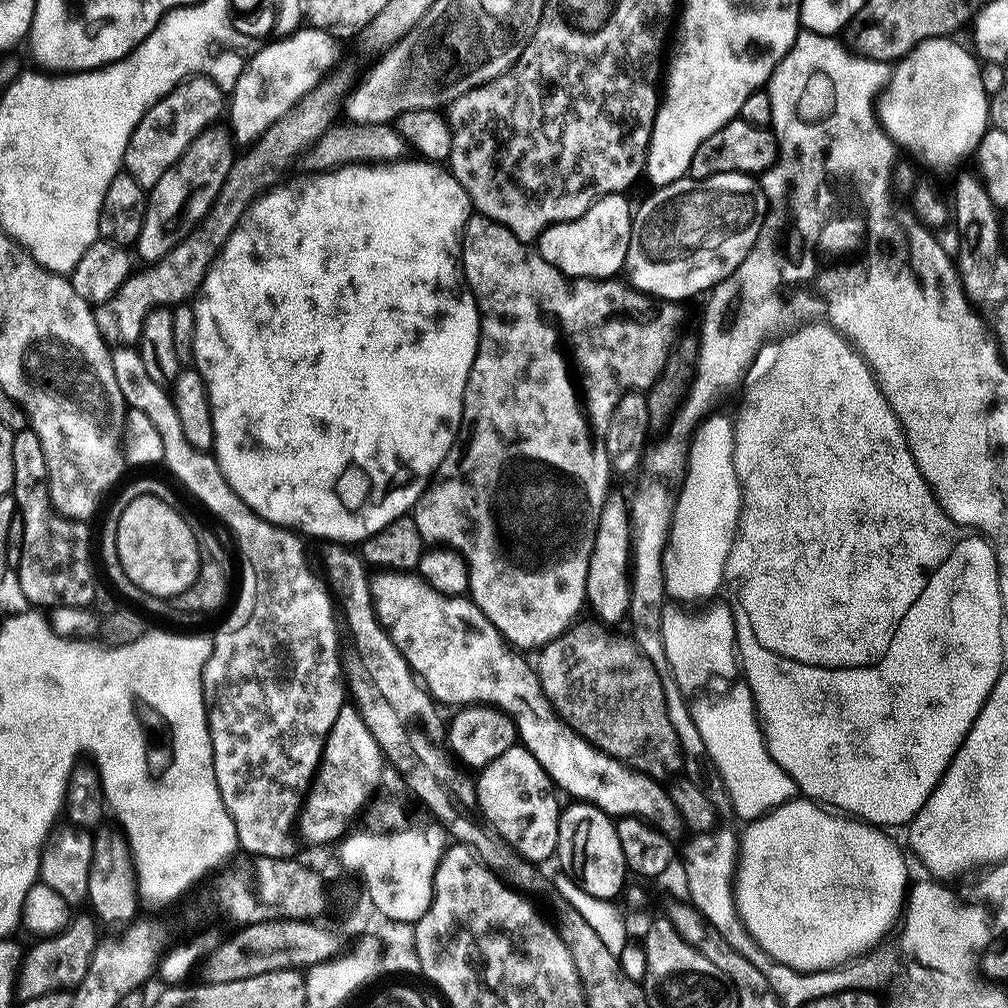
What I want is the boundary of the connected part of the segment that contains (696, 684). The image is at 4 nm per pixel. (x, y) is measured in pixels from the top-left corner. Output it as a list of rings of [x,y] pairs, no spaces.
[[[668,602],[664,613],[658,617],[664,660],[680,691],[684,694],[696,692],[715,676],[720,680],[731,681],[731,676],[738,672],[736,623],[732,620],[731,607],[724,603],[716,604],[705,612],[683,612],[682,609]]]

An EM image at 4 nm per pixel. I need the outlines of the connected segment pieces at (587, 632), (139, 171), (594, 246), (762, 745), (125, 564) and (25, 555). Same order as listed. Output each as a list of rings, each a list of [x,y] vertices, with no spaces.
[[[581,622],[573,623],[564,631],[563,634],[555,636],[553,640],[548,644],[545,644],[543,648],[539,649],[537,656],[540,657],[538,657],[537,660],[534,660],[534,667],[536,670],[536,676],[540,679],[540,685],[544,691],[544,696],[550,703],[552,703],[552,708],[556,712],[557,716],[559,716],[565,724],[569,724],[573,732],[577,732],[577,734],[579,734],[583,740],[587,740],[593,748],[606,753],[607,756],[613,756],[613,758],[620,761],[621,764],[637,772],[646,773],[648,776],[651,776],[653,780],[664,782],[669,778],[675,777],[677,773],[679,773],[676,771],[680,768],[682,753],[678,734],[676,733],[677,728],[671,724],[670,714],[668,713],[667,698],[666,694],[663,692],[663,684],[660,681],[658,670],[640,651],[639,645],[629,639],[627,635],[626,637],[619,636],[619,634],[616,633],[616,630],[605,626],[600,622],[591,622],[592,624],[580,623]]]
[[[192,78],[177,84],[175,90],[168,92],[157,104],[150,106],[147,114],[140,119],[134,134],[130,134],[130,142],[126,146],[126,154],[122,165],[123,171],[138,186],[151,190],[166,174],[172,164],[190,146],[190,142],[205,128],[215,125],[224,108],[225,93],[213,80]]]
[[[612,192],[609,196],[601,196],[593,202],[578,218],[567,220],[561,224],[551,224],[544,230],[538,241],[538,251],[546,262],[553,264],[565,276],[587,276],[589,278],[612,278],[616,271],[624,268],[624,259],[630,246],[630,230],[632,229],[633,205],[628,205],[627,195]]]
[[[747,682],[733,683],[729,692],[713,700],[691,701],[692,727],[696,728],[705,743],[704,756],[712,759],[732,808],[741,816],[741,821],[751,822],[782,806],[797,795],[794,778],[770,758],[770,750],[764,741],[760,722],[756,719],[756,704]]]
[[[155,495],[134,498],[126,510],[122,510],[122,518],[118,518],[116,545],[122,570],[129,575],[130,582],[150,595],[177,596],[192,585],[200,569],[200,551],[190,526],[184,520],[184,512]]]
[[[31,427],[23,428],[13,435],[12,457],[14,499],[17,509],[22,513],[22,525],[25,528],[22,558],[14,569],[21,580],[27,603],[44,610],[60,607],[88,608],[96,596],[96,576],[92,573],[94,548],[88,545],[89,525],[54,514],[48,493],[46,458],[40,449],[40,439]]]

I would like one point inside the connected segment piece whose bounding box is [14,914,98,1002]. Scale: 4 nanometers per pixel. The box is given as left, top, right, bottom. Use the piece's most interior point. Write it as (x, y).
(57, 963)

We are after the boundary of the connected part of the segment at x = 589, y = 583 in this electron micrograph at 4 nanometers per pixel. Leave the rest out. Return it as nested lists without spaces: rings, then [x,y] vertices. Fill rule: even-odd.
[[[609,491],[604,497],[602,514],[598,518],[598,530],[588,563],[586,574],[587,607],[596,611],[595,619],[608,626],[629,615],[633,585],[630,583],[630,541],[633,539],[634,527],[630,519],[630,504],[620,492]]]

